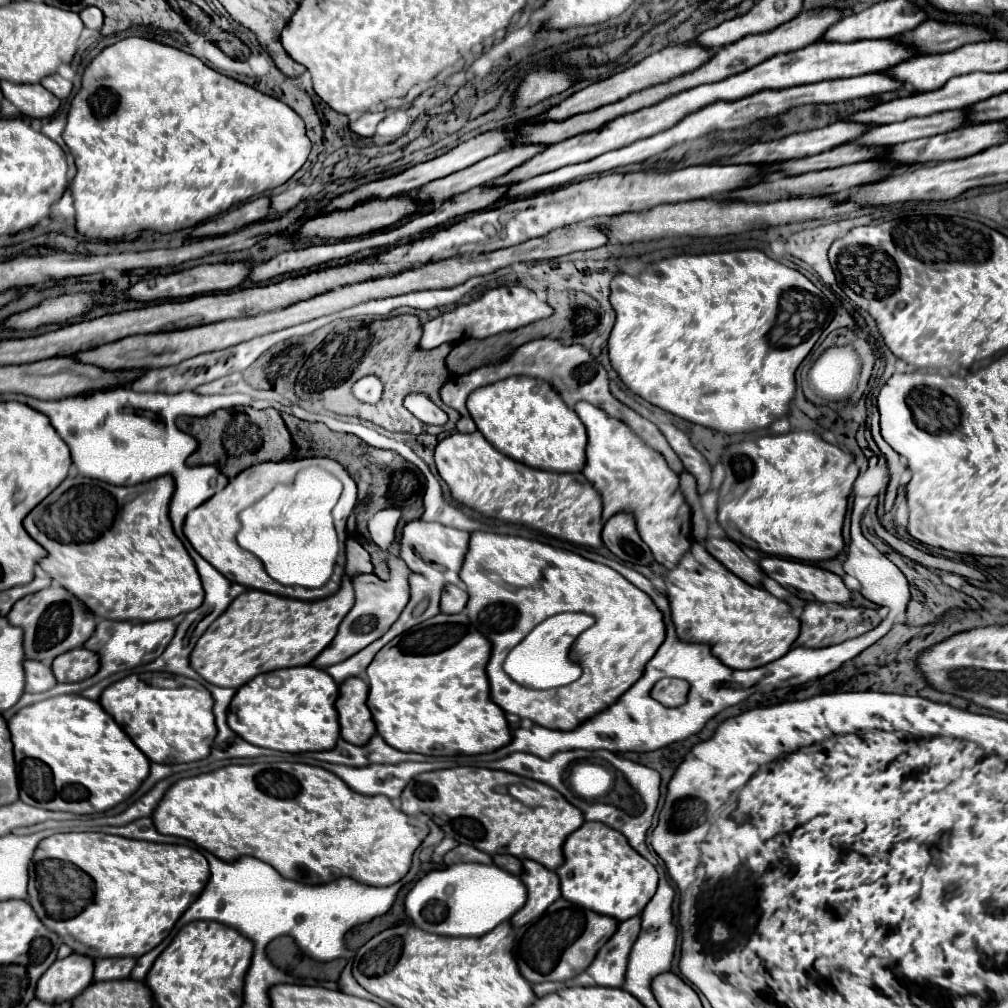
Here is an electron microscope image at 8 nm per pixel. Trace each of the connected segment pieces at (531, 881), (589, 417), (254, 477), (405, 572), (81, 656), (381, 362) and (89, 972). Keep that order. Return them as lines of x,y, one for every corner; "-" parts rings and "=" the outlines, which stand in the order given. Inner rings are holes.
522,860
522,864
522,880
528,888
528,902
510,920
514,928
534,924
534,920
538,920
538,916
542,916
542,912
546,912
546,908
554,904
554,900
562,898
560,880
556,872
534,860
=
578,402
574,412
586,426
586,464
582,474
596,488
602,498
602,520
618,512
630,512
636,520
640,538
648,544
654,560
662,566
676,566
678,560
691,546
692,510
680,490
679,477
668,468
664,458
634,436
634,432
616,418
610,418
604,410
-
652,472
652,476
648,476
=
312,456
312,458
294,458
294,460
282,460
282,462
262,462
262,464
250,466
248,470
244,470
242,474
238,474
236,478
232,478
222,492
214,494
210,500
206,500
206,504
200,504
198,508
194,508
194,512
188,512
186,522
184,522
184,534
186,534
186,538
196,548
196,552
202,558
206,558
218,572
222,572
228,580
238,582
238,584
242,584
246,588
264,590
264,592
286,596
286,598
294,598
294,600
320,600
320,598
326,598
326,596
334,594
340,588
340,582
342,582
342,576
344,576
344,564
346,564
344,548
340,550
340,558
336,562
336,568
334,568
334,574
330,576
330,580
322,588
310,590
310,588
298,588
298,586
282,586
282,584
278,584
276,580
272,580
266,574
264,564
260,562
260,558
256,558
252,552
242,550
238,546
238,542
236,542
236,534
238,534
238,528
240,528
238,512
244,510
246,506
254,504
254,500
260,500
262,496
266,496
276,484
280,484
280,482
282,484
294,482
296,474
302,468
308,468
308,466
320,466
324,470
328,470
330,474
334,474
344,484
340,502
332,510
332,518
334,518
334,526
336,526
336,532
338,532
338,538
340,538
340,546
344,546
344,540
346,540
346,520
348,520
352,508
358,502
356,484
354,484
354,480
346,474
346,470
340,464
336,464
330,458
318,458
318,456
=
390,556
388,566
390,566
390,580
386,580
386,582
380,580
378,576
374,576
374,574
358,574
358,576
352,578
352,586
354,586
354,592
356,592
356,602
354,602
352,610
346,614
346,618
340,622
338,634
334,636
330,646
326,646
316,656
312,666
328,668
332,664
338,664
338,662
350,658
352,654
360,652
362,648
366,648
368,644
378,640
398,620
400,612
406,608
406,604
410,600
410,584
408,584
410,570
400,556
=
76,648
70,652
64,652
52,662
52,672
58,682
80,682
98,672
98,654
86,650
86,648
=
408,314
386,318
386,320
374,320
374,322
344,320
332,330
330,336
326,336
324,346
316,350
302,366
296,380
296,396
302,400
312,399
313,401
318,397
328,412
342,414
342,416
358,416
390,432
410,432
410,434
454,432
460,414
448,406
442,408
442,400
440,400
440,388
448,380
446,356
452,350
452,344
442,344
436,350
422,350
418,346
420,336
422,336
422,326
418,318
-
368,374
374,374
384,382
384,396
378,404
364,404
352,396
352,390
350,390
352,384
-
412,392
428,394
448,414
450,418
448,424
426,426
420,420
416,420
402,406
402,398
=
72,954
56,960
38,980
36,998
48,1004
74,1000
94,980
94,960
84,954

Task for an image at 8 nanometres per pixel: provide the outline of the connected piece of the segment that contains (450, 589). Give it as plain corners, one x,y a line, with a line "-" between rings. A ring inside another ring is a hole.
446,586
442,592
442,600
440,600
440,610
446,614
458,614
466,608
468,604
468,594
464,590
460,590
458,586

